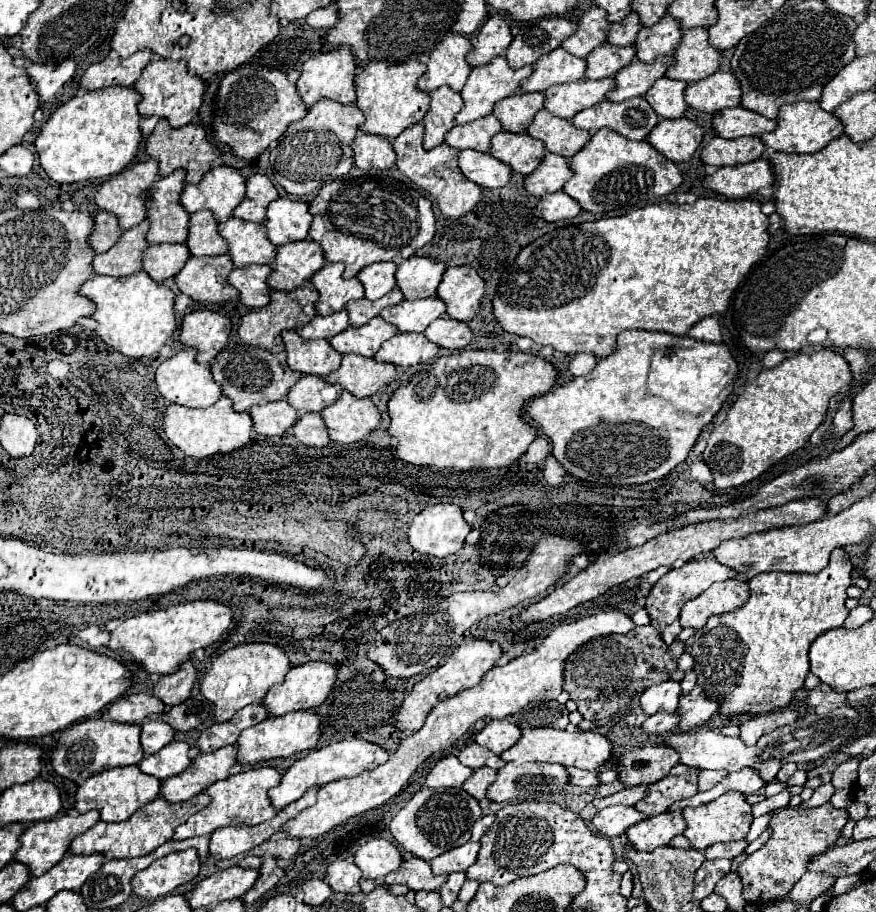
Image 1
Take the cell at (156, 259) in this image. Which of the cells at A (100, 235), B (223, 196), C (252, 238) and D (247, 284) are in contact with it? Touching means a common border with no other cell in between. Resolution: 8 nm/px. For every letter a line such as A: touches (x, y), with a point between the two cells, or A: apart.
A: apart
B: apart
C: apart
D: apart

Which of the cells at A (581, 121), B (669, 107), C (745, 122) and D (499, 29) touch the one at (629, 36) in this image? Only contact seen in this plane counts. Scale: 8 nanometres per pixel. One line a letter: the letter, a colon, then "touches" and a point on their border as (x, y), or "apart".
A: apart
B: apart
C: apart
D: apart

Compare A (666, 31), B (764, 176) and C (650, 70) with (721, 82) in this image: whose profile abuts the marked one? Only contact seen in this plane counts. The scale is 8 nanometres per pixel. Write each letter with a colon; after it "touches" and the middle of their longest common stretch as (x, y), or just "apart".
A: apart
B: apart
C: apart

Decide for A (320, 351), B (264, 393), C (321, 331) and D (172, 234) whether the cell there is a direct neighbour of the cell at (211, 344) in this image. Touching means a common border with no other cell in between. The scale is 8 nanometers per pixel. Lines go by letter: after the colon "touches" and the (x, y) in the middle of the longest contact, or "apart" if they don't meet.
A: apart
B: touches (216, 355)
C: apart
D: apart

